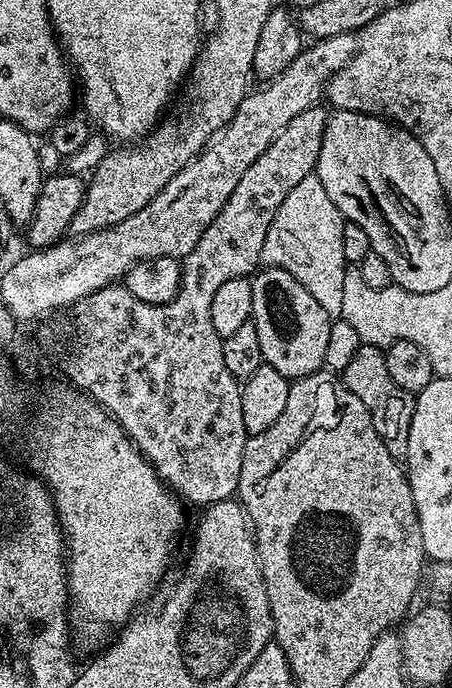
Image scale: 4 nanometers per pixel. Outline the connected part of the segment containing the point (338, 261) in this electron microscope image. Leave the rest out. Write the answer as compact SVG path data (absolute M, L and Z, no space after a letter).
M315 174L302 178L290 194L278 206L274 214L274 222L270 222L270 230L266 234L266 242L262 246L261 261L265 265L275 266L294 274L310 294L318 301L318 306L326 310L326 314L336 318L342 310L342 286L346 261L342 254L342 230L345 226L344 215L330 202L330 194Z

